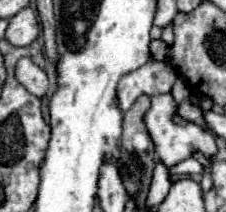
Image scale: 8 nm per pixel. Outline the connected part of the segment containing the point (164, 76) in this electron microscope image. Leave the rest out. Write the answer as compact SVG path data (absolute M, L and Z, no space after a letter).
M151 58L145 66L141 66L139 70L135 70L119 80L117 104L119 104L121 112L127 112L141 94L157 96L157 94L171 92L175 80L177 80L177 72L173 66Z

